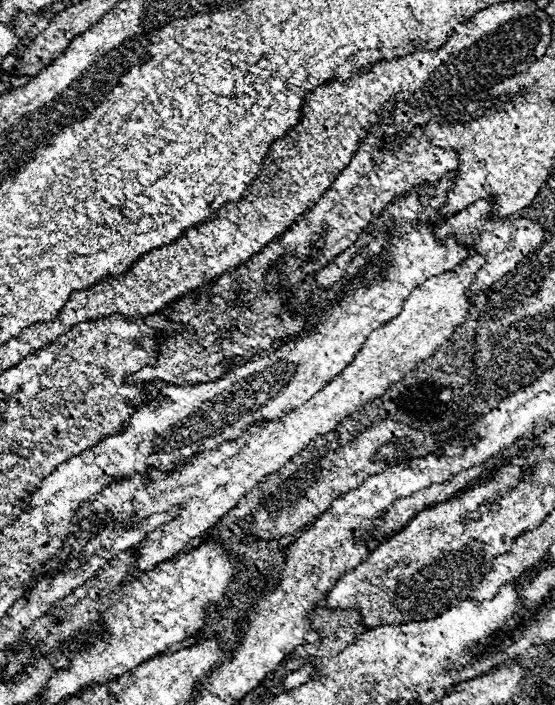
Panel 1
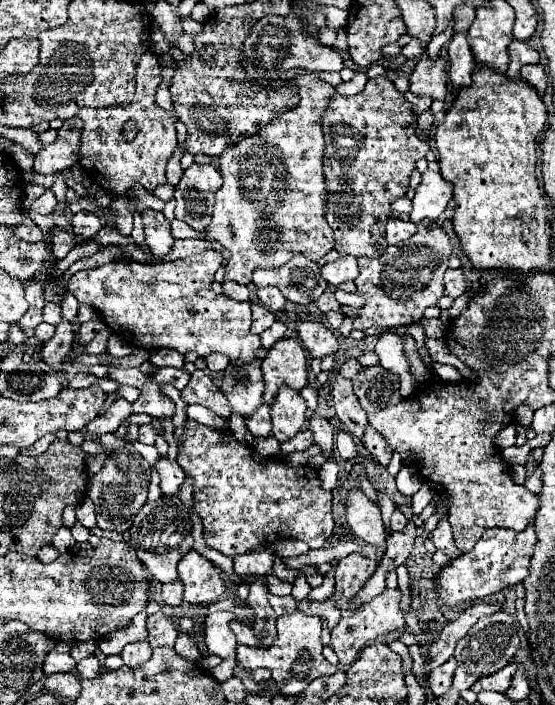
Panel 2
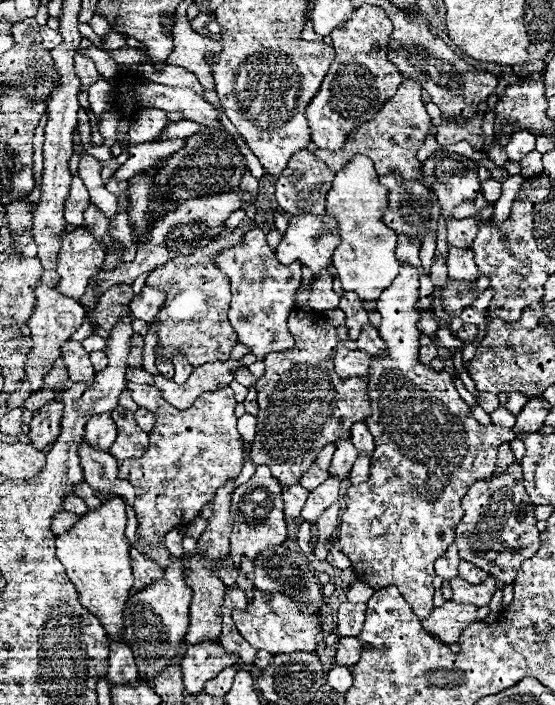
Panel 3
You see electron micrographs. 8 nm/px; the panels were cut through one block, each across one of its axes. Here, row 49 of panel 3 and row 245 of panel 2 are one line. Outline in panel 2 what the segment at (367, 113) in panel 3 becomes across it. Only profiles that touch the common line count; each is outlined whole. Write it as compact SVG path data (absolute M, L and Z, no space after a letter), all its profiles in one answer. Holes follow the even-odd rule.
M372 78L366 82L366 88L354 96L334 96L328 104L328 110L322 118L322 130L326 140L324 150L324 176L332 198L326 208L326 222L334 230L334 248L340 256L378 256L386 250L386 220L390 218L390 202L394 198L404 196L408 188L408 176L414 170L416 160L424 158L430 150L416 136L416 116L412 112L412 104L404 100L404 96L394 88L388 78ZM342 200L352 208L348 214L340 214Z

